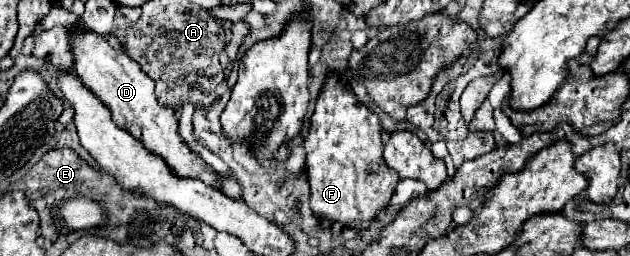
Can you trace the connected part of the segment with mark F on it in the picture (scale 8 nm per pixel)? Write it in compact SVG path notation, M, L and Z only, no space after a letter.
M332 74L326 78L326 84L316 100L316 110L310 118L310 132L306 136L306 174L310 182L310 208L320 220L330 220L342 228L352 228L354 220L376 220L378 214L390 204L394 188L398 184L398 174L386 166L382 158L382 140L380 140L380 120L364 104L356 100L348 86L342 86L340 80Z

